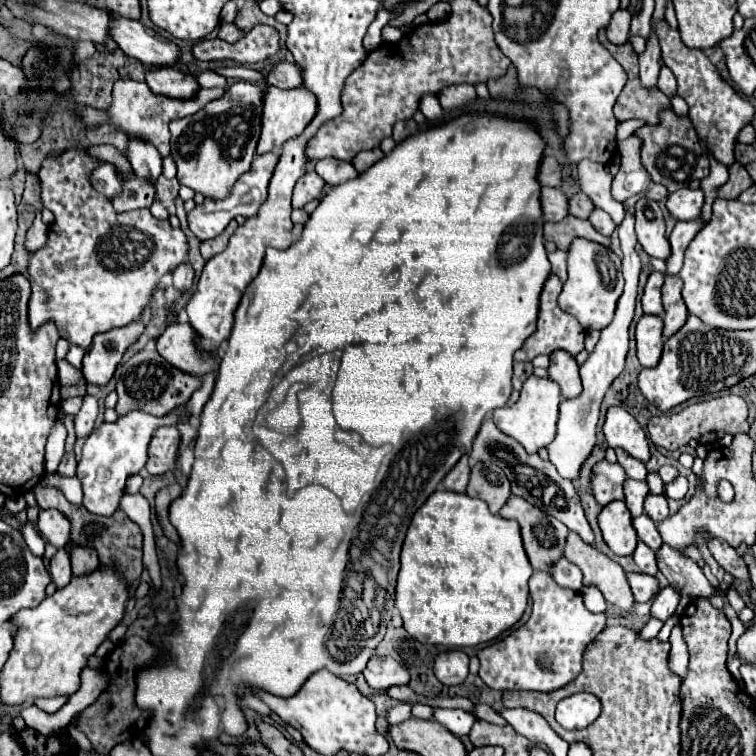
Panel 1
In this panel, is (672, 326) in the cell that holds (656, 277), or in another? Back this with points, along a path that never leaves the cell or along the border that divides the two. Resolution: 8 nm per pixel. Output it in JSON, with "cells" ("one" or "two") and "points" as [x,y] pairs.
{"cells":"two","points":[[663,319],[664,308],[662,303],[662,287],[664,284],[665,274]]}

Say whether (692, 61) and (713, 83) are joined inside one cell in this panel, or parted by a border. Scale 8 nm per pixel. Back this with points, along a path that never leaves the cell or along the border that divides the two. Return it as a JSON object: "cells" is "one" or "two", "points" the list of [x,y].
{"cells":"one","points":[[694,53],[700,56]]}

